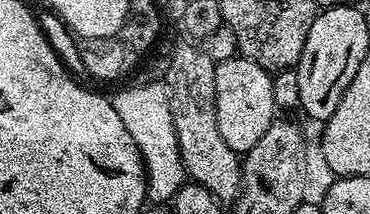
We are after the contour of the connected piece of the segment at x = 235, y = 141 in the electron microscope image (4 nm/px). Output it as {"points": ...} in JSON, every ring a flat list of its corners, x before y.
{"points":[[234,56,225,61,216,62,214,75,214,91,216,92,216,118,218,131,226,147,230,147,238,155,246,154,262,135,266,135,266,127,277,120,278,107,274,103,273,74,258,67,250,59]]}

